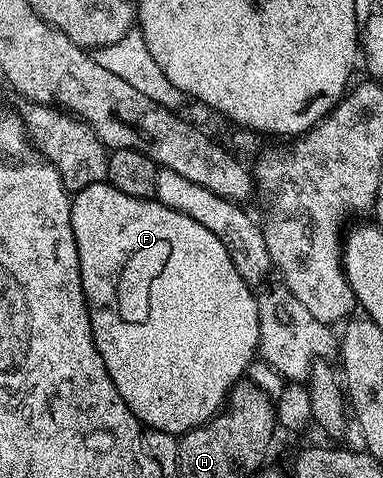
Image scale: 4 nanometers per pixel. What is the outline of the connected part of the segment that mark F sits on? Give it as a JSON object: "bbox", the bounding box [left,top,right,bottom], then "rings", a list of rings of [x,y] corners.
{"bbox":[70,180,260,435],"rings":[[[107,180],[90,183],[90,187],[75,190],[72,197],[70,223],[74,231],[74,243],[78,247],[78,267],[82,275],[82,291],[88,304],[88,318],[92,328],[92,338],[98,347],[98,355],[102,355],[102,363],[106,363],[106,371],[110,379],[114,379],[114,387],[118,387],[118,395],[130,407],[137,421],[148,429],[166,431],[173,435],[183,435],[190,430],[212,420],[228,400],[228,390],[236,386],[237,381],[252,365],[252,356],[257,356],[260,340],[258,339],[258,303],[253,286],[247,285],[238,275],[238,267],[230,259],[230,251],[214,235],[214,231],[206,231],[202,223],[190,219],[190,215],[174,211],[160,201],[147,197],[126,195],[126,191],[118,191],[118,187],[109,185]]]}

